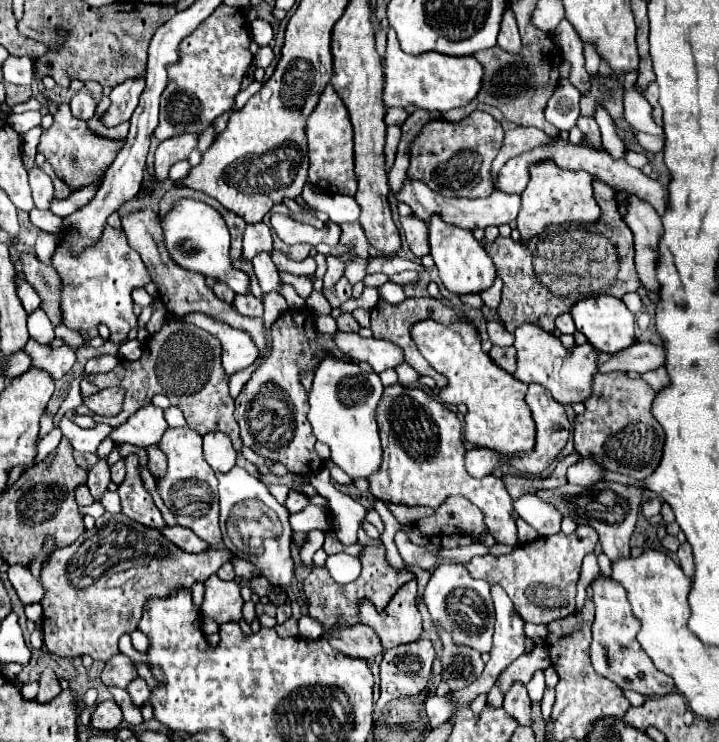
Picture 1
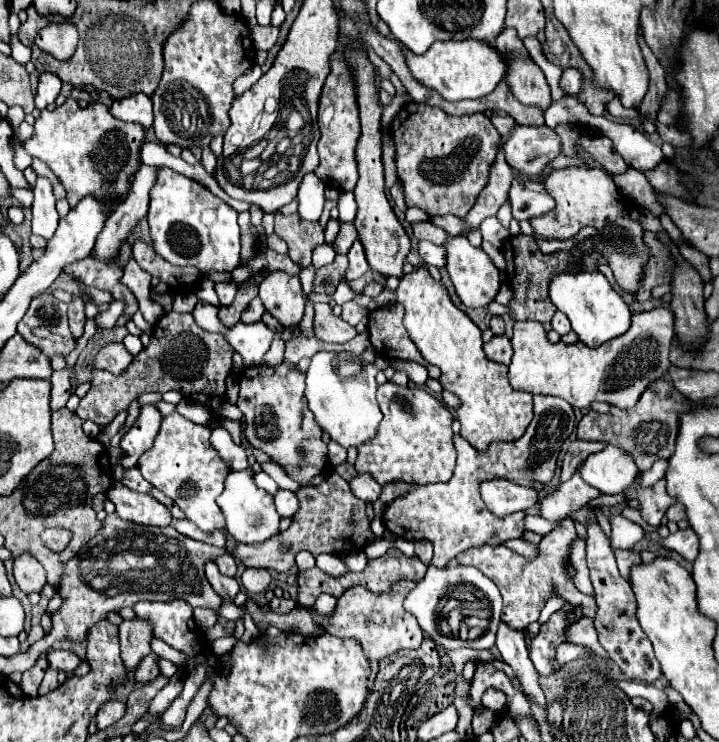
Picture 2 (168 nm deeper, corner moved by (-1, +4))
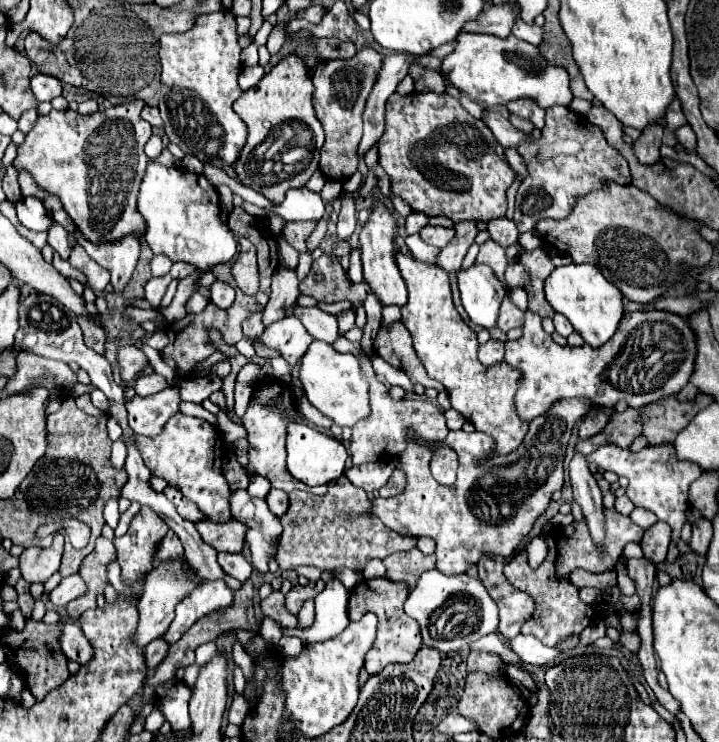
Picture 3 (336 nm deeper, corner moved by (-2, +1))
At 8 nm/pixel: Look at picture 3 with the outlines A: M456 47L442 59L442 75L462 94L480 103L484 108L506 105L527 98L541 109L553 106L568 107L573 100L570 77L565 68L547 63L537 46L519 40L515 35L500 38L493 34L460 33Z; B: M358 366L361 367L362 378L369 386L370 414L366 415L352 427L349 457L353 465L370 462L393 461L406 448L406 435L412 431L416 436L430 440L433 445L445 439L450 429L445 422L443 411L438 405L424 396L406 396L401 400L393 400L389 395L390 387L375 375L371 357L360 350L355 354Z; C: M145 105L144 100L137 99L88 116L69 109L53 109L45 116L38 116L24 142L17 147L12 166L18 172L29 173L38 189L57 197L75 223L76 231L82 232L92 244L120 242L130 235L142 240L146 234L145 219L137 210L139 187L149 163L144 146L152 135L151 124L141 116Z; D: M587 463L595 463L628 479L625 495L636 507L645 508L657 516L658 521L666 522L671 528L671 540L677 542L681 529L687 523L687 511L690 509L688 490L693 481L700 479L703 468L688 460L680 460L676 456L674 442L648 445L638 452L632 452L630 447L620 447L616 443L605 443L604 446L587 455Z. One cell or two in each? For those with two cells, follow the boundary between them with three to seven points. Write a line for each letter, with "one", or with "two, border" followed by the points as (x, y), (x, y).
A: one
B: one
C: one
D: one

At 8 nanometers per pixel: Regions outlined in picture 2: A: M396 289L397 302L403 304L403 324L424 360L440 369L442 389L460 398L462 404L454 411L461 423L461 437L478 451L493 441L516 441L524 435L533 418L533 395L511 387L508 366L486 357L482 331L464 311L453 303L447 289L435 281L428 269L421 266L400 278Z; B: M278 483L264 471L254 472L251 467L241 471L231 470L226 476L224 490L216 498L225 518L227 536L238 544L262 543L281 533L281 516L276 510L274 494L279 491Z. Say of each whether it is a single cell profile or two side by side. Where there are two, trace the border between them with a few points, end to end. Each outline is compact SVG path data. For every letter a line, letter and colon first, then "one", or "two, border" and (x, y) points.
A: one
B: two, border (255, 473), (253, 475), (254, 481), (273, 495)

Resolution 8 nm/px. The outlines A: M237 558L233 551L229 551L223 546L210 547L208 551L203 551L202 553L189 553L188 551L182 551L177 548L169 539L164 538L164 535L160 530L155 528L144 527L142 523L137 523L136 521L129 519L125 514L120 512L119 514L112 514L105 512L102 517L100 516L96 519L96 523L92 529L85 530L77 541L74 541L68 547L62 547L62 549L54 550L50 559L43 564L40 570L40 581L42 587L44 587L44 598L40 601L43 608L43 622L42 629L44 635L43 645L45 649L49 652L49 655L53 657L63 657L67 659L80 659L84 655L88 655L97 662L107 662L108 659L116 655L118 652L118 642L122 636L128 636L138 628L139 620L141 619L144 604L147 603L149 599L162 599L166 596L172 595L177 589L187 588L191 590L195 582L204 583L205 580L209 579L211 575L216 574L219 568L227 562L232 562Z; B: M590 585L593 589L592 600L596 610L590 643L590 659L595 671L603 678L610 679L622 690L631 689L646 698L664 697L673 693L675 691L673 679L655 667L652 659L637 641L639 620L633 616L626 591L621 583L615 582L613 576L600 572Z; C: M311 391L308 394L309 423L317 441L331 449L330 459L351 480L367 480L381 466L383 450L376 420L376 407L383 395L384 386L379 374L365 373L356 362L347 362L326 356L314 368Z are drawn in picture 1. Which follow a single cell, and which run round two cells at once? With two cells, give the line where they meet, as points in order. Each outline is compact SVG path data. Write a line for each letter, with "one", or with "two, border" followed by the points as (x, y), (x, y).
A: one
B: one
C: one

